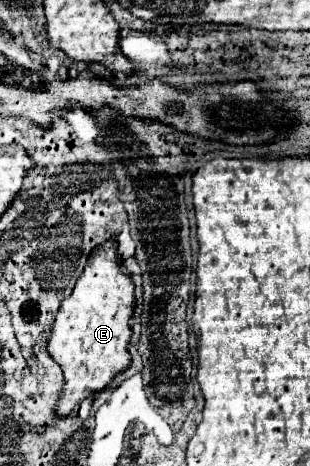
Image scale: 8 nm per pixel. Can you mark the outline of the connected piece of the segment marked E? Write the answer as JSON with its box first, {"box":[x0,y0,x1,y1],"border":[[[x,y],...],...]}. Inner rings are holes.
{"box":[48,239,134,415],"border":[[[110,239],[100,247],[92,249],[84,273],[80,275],[74,291],[62,301],[52,337],[48,341],[48,353],[60,363],[64,371],[64,387],[60,393],[58,413],[70,415],[80,407],[90,391],[104,389],[112,377],[130,365],[128,341],[132,337],[130,317],[134,313],[134,283],[124,273],[118,257],[118,241]]]}

